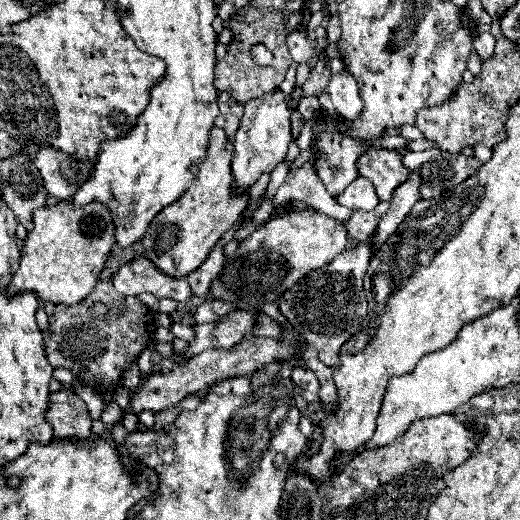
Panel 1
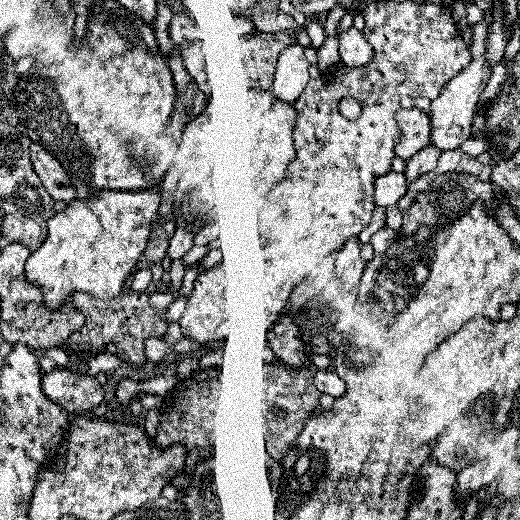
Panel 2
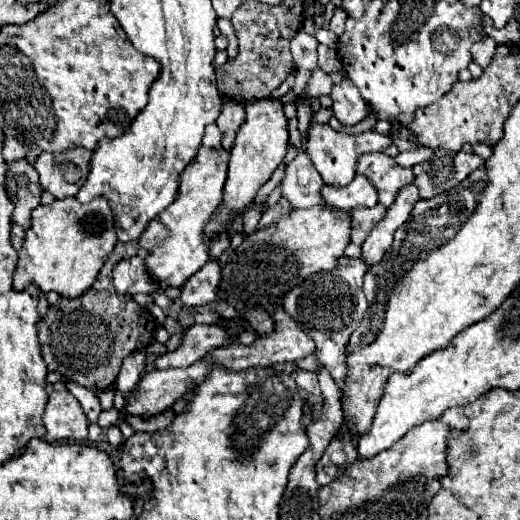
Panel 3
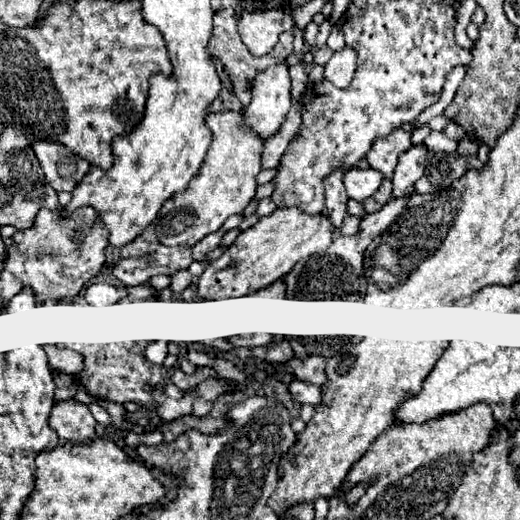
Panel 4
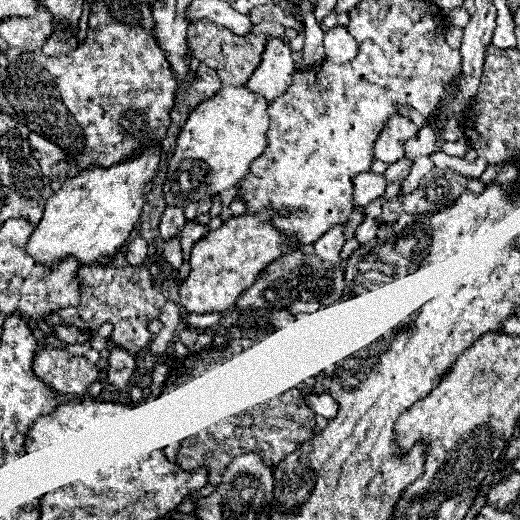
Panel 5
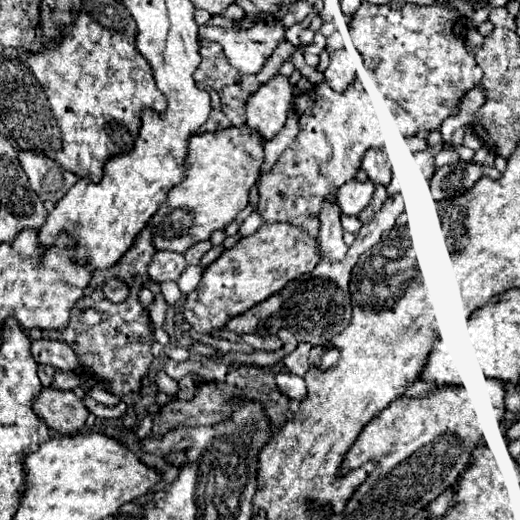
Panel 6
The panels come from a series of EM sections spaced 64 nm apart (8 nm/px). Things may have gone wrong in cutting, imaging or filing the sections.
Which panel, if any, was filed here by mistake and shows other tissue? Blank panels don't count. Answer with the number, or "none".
none

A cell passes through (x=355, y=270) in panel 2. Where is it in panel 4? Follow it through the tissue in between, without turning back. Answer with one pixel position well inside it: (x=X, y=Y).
(x=337, y=198)

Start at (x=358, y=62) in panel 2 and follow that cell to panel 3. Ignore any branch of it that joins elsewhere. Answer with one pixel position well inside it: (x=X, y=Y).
(x=347, y=104)

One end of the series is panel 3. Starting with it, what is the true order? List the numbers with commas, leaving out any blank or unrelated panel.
3, 1, 4, 6, 5, 2

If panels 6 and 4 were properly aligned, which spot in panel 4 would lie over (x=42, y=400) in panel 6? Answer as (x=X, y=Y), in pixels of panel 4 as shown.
(x=54, y=406)

